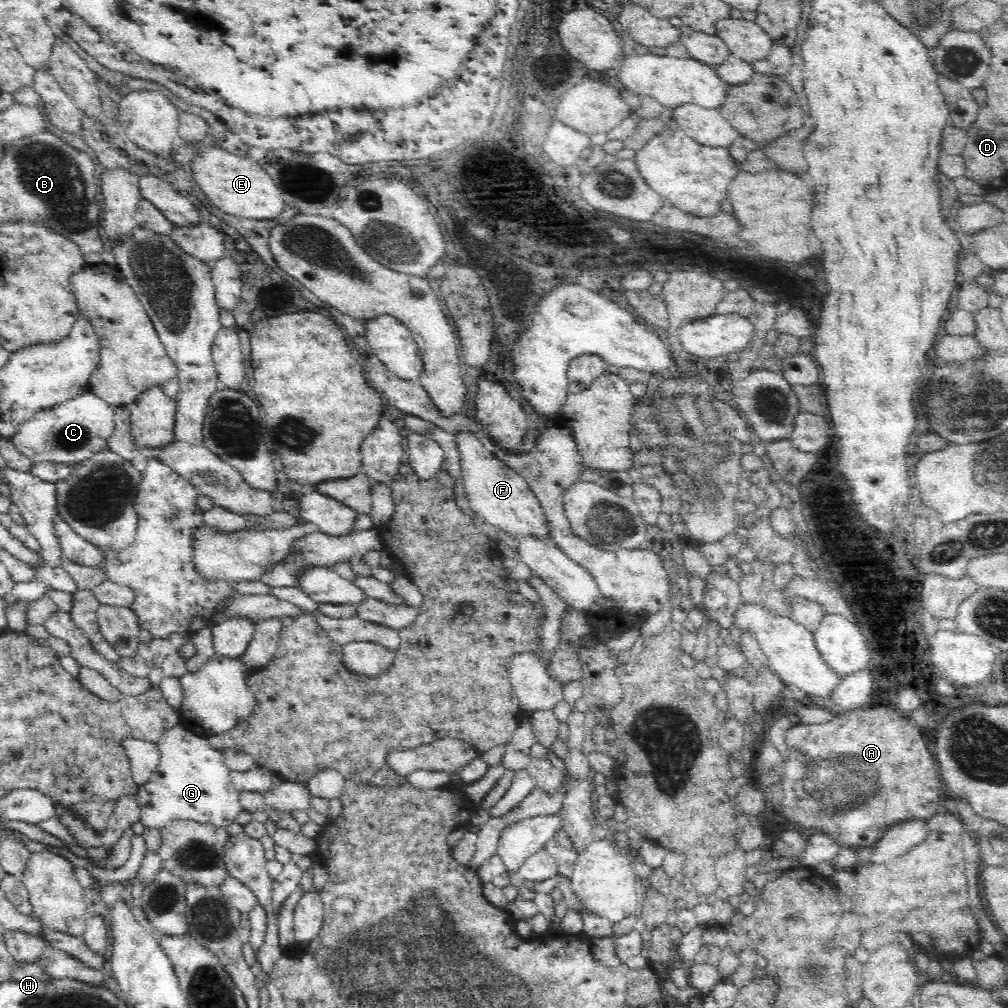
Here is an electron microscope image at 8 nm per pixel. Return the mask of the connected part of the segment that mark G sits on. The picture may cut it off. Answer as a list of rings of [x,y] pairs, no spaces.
[[[178,724],[161,736],[157,746],[161,757],[156,772],[153,772],[150,780],[139,785],[136,794],[136,802],[140,807],[140,821],[144,826],[161,829],[168,823],[182,819],[224,828],[235,822],[236,816],[242,811],[239,801],[241,792],[232,782],[230,769],[224,764],[220,751],[212,748],[206,737],[198,736],[190,729],[184,728],[184,725]]]

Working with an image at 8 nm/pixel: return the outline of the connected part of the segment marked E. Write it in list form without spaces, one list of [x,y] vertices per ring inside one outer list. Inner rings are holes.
[[[208,146],[204,152],[200,152],[193,158],[191,170],[201,191],[214,206],[218,206],[228,214],[270,220],[280,216],[286,205],[280,194],[280,188],[258,164],[242,156],[234,156],[232,152],[221,146]]]

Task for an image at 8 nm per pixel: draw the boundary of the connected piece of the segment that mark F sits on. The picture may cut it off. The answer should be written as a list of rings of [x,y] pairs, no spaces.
[[[457,434],[456,443],[461,458],[461,476],[464,479],[466,499],[470,509],[476,514],[477,522],[498,526],[500,530],[508,532],[516,540],[534,536],[534,539],[542,542],[552,542],[546,513],[528,482],[488,452],[478,438]]]

